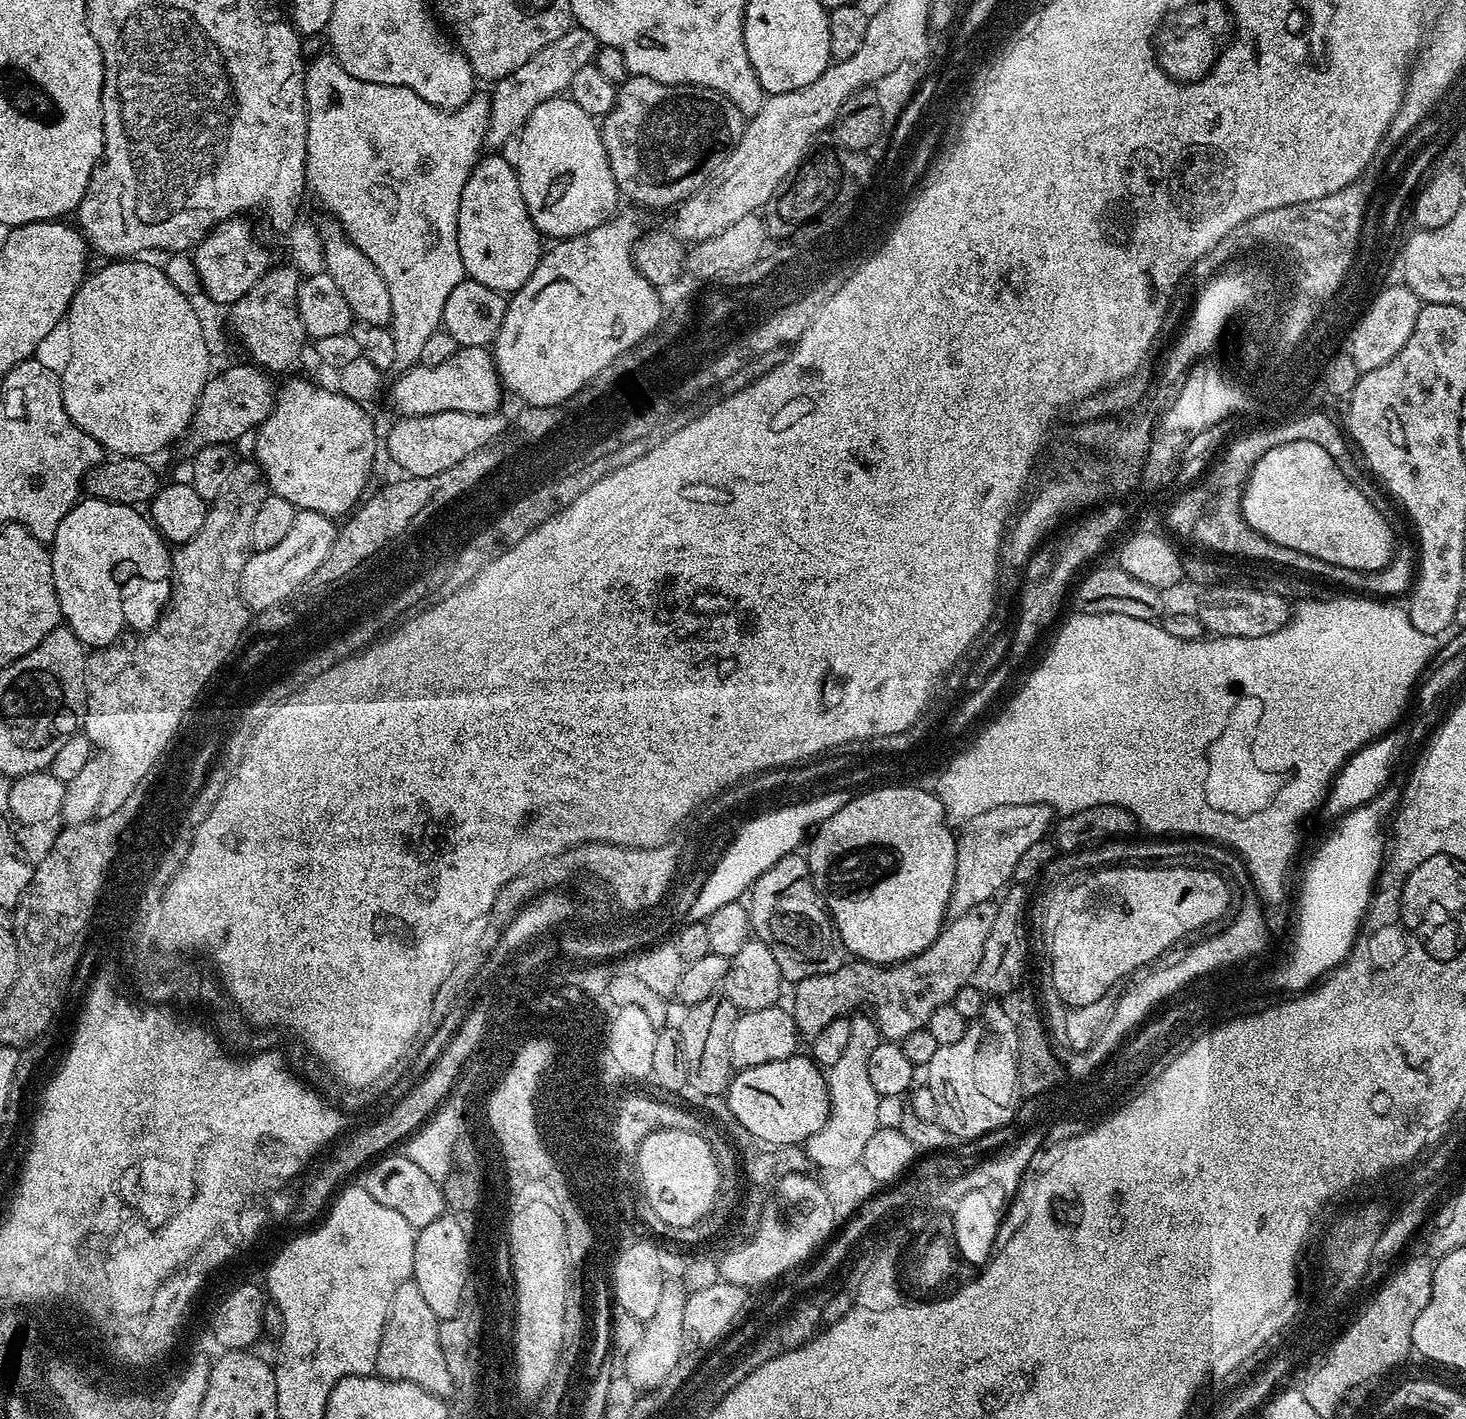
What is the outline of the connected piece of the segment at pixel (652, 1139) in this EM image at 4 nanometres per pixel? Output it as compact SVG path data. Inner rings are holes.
M660 1128L652 1132L636 1152L634 1172L638 1177L639 1191L644 1191L653 1214L672 1228L699 1225L716 1206L716 1195L720 1193L716 1153L713 1145L696 1132L677 1128Z

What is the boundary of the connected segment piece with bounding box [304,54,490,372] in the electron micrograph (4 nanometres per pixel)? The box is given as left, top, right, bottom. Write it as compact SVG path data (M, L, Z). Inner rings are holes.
M335 55L320 56L316 61L307 65L304 74L304 97L308 103L308 145L306 146L306 184L314 195L320 199L320 204L329 212L329 217L334 218L335 223L344 229L345 234L378 266L386 286L390 290L391 322L389 330L393 334L395 350L395 369L404 371L415 367L420 361L420 345L422 339L429 337L434 332L441 331L444 311L446 310L446 298L450 298L450 290L465 280L464 267L462 266L462 254L458 254L458 202L462 202L462 186L466 186L466 178L470 178L472 168L482 155L482 149L486 144L488 134L488 119L490 118L490 99L487 95L473 94L461 108L436 108L426 98L418 98L412 88L402 86L390 86L389 84L375 84L374 82L362 82L362 78L354 78L343 68Z

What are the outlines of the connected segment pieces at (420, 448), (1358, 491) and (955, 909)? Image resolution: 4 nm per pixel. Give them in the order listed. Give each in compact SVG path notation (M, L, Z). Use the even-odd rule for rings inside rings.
M443 412L442 414L426 414L425 416L400 416L397 421L397 424L388 432L388 456L401 468L402 471L400 472L407 474L409 477L436 475L441 473L442 470L448 470L452 466L458 465L458 462L461 461L462 458L469 458L476 450L481 450L481 448L492 441L501 439L506 432L506 429L504 430L504 420L500 417L500 414L497 414L496 412L491 412L485 416L482 414L466 414L465 412Z
M1296 441L1288 442L1282 446L1275 446L1272 450L1267 450L1266 454L1262 454L1253 466L1252 475L1244 484L1244 492L1241 498L1241 514L1244 516L1245 523L1274 542L1278 546L1286 546L1295 552L1302 554L1310 554L1317 562L1324 566L1335 566L1337 568L1349 568L1355 572L1376 572L1379 568L1385 568L1394 555L1394 543L1392 544L1392 528L1388 525L1388 520L1383 516L1381 509L1371 503L1369 497L1364 496L1362 487L1354 486L1353 481L1349 477L1344 476L1342 470L1334 462L1334 458L1330 454L1326 454L1326 450L1318 446L1316 442Z
M1045 804L994 806L994 810L971 817L956 836L954 890L950 894L947 919L962 918L966 910L974 910L974 906L992 900L1012 880L1014 866L1018 866L1022 853L1030 850L1034 842L1045 839L1053 824L1053 809Z

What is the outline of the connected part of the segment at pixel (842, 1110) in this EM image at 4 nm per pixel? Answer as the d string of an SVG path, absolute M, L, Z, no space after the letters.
M856 1014L851 1017L850 1039L846 1045L846 1051L834 1062L834 1066L827 1069L826 1079L828 1082L828 1117L818 1130L806 1142L806 1151L809 1161L817 1164L820 1170L835 1165L848 1164L853 1161L857 1153L861 1153L870 1140L870 1136L881 1127L880 1104L881 1096L874 1090L870 1083L870 1074L866 1069L870 1062L870 1054L874 1046L882 1043L882 1032L868 1016Z

